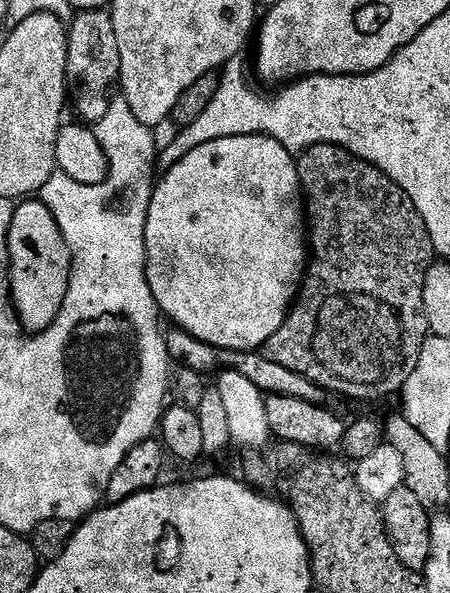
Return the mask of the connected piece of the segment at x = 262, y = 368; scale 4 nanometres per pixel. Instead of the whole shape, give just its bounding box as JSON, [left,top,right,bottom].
[164,327,327,406]

